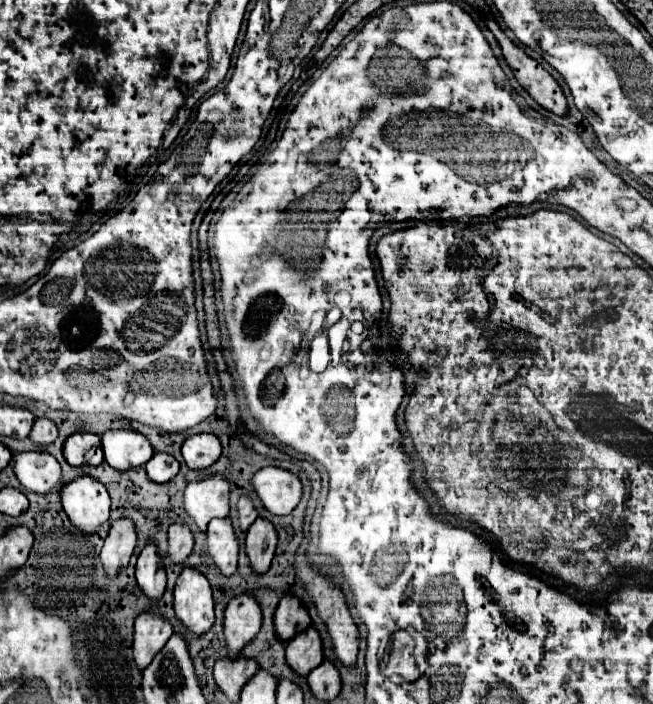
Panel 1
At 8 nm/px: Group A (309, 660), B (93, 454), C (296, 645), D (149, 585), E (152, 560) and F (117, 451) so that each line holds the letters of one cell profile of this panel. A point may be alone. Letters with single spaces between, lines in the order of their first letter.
A C
B
D E
F

